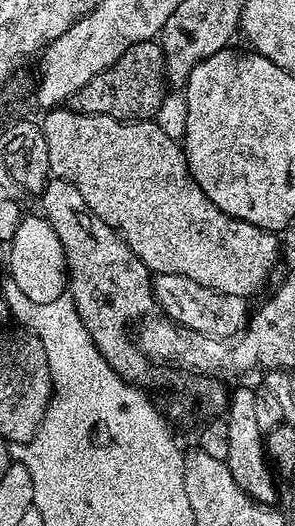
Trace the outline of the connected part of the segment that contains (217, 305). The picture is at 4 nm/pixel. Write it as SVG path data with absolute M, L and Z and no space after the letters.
M158 274L153 281L153 292L158 308L170 320L193 331L201 331L201 335L206 337L226 341L238 337L247 327L249 308L247 309L248 302L244 298L201 287L201 283L185 279L185 275Z

